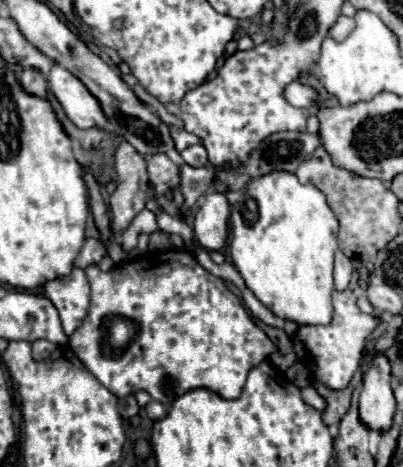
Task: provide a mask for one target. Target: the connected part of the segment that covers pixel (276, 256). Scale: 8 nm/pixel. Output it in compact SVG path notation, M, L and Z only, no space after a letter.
M270 172L270 176L262 176L252 180L246 186L246 196L256 200L258 204L258 218L254 222L246 222L240 204L232 208L232 242L230 242L230 258L240 276L244 278L246 288L254 292L254 296L278 318L290 320L296 324L330 324L332 322L332 262L336 252L336 234L338 234L338 220L326 198L318 188L312 184L300 184L294 174L288 172Z

